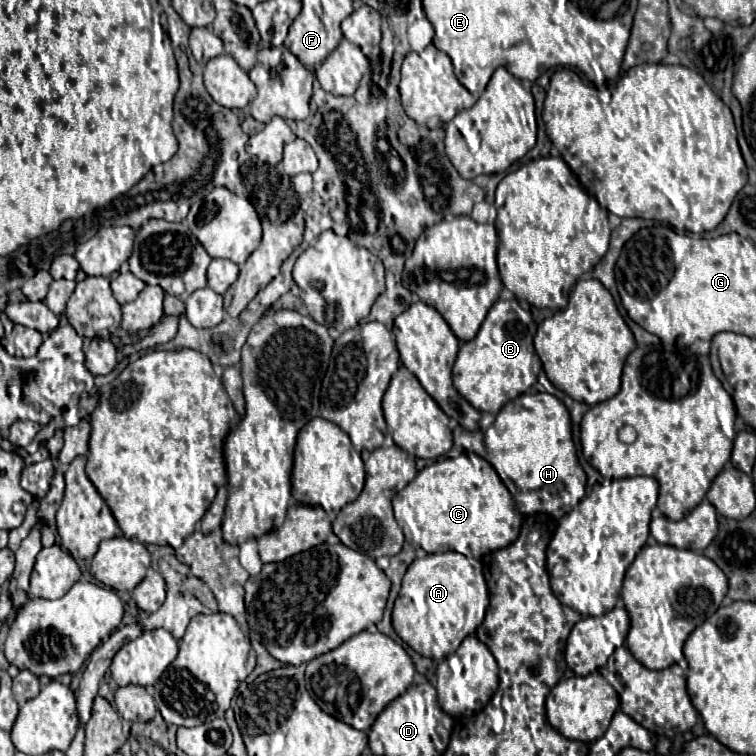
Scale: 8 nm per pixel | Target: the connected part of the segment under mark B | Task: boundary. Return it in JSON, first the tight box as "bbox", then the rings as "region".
{"bbox":[453,300,537,414],"region":[[[497,300],[477,336],[461,344],[453,366],[453,386],[473,408],[497,414],[509,400],[515,400],[537,382],[531,368],[535,348],[527,318],[515,300]]]}

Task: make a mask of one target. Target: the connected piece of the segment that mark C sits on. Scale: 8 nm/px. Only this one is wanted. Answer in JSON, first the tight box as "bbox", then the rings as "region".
{"bbox":[393,452,523,558],"region":[[[463,452],[457,458],[441,458],[431,466],[425,466],[415,476],[415,480],[411,480],[401,492],[395,494],[393,510],[407,542],[421,546],[429,554],[455,550],[471,558],[481,558],[493,550],[509,546],[517,538],[523,520],[517,512],[513,496],[497,476],[495,468],[475,452]]]}

